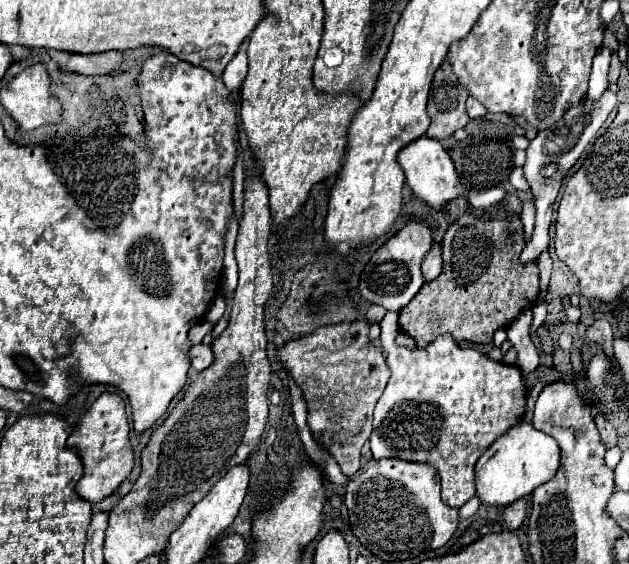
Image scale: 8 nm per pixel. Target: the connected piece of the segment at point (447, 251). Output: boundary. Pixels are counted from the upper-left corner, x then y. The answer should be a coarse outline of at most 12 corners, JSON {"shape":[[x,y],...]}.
{"shape":[[465,215],[441,275],[399,311],[427,347],[491,343],[533,305],[535,263],[501,215]]}

